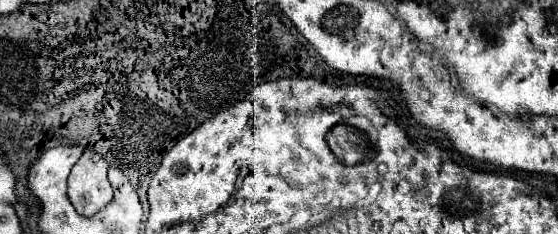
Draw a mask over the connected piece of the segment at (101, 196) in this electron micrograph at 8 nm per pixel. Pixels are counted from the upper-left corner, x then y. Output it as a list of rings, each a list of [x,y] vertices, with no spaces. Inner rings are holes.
[[[85,150],[73,166],[67,180],[67,196],[81,216],[93,216],[113,198],[107,168],[109,164],[93,150]]]

